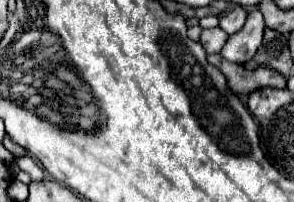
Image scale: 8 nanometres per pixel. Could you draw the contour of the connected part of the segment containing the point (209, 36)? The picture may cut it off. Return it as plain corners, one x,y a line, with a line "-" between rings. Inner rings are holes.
209,28
209,30
203,30
201,44
205,46
207,54
217,54
217,52
221,52
223,44
227,42
227,38
229,36
221,28

